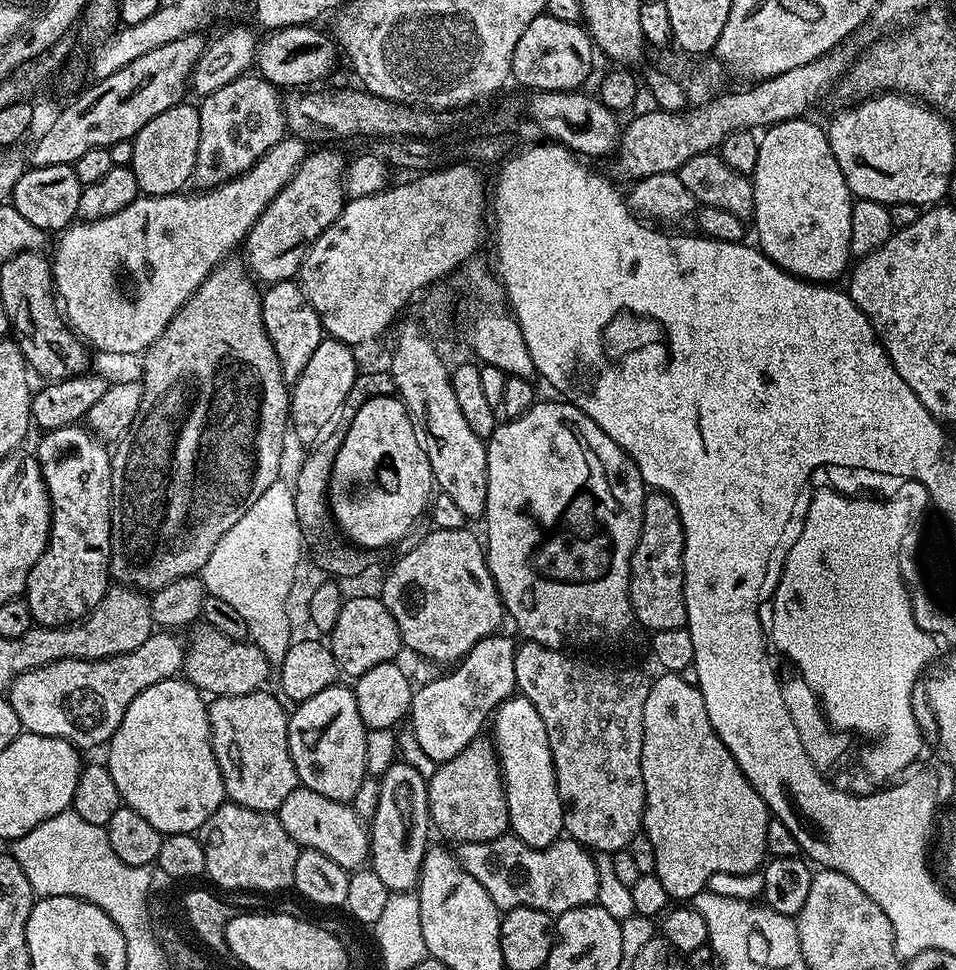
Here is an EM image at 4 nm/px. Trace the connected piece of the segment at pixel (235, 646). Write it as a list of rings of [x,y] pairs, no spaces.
[[[207,622],[193,627],[191,632],[192,644],[190,640],[184,654],[182,676],[183,679],[199,688],[201,693],[212,698],[245,696],[251,692],[261,691],[267,685],[264,683],[268,680],[270,665],[266,654],[262,654],[258,645],[234,638],[226,638],[226,634],[222,634]]]

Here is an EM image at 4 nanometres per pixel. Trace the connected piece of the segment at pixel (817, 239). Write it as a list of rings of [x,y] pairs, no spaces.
[[[797,118],[767,129],[759,137],[759,141],[758,162],[750,173],[756,207],[752,212],[752,220],[756,224],[755,243],[764,255],[791,276],[798,276],[809,282],[836,282],[850,268],[848,247],[854,197],[834,158],[834,150],[830,150],[827,131],[811,124],[808,118]]]

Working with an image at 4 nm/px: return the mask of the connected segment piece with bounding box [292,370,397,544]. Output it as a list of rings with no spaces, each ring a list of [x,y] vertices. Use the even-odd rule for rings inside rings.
[[[376,370],[357,373],[350,392],[346,394],[345,401],[337,407],[332,416],[329,416],[327,425],[322,430],[319,439],[307,449],[302,469],[300,469],[297,480],[292,484],[299,526],[305,535],[314,534],[315,538],[322,544],[328,540],[328,530],[332,528],[331,511],[328,507],[329,474],[333,470],[334,458],[337,457],[338,450],[341,449],[342,442],[345,441],[346,433],[350,430],[350,424],[354,422],[358,410],[372,397],[393,396],[396,393],[396,383],[391,371]]]

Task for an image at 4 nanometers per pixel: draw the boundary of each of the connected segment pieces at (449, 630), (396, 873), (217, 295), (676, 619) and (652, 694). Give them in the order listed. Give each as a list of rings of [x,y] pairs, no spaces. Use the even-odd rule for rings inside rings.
[[[467,527],[459,528],[458,530],[442,530],[441,528],[437,528],[429,531],[429,536],[422,537],[421,540],[389,570],[388,577],[384,580],[384,585],[378,589],[378,595],[380,599],[383,600],[386,610],[390,610],[394,622],[398,622],[401,645],[403,645],[407,651],[409,648],[410,651],[417,652],[414,653],[417,657],[435,661],[436,664],[440,666],[445,666],[445,664],[448,664],[447,666],[452,666],[461,661],[480,639],[491,636],[492,633],[495,633],[497,629],[500,628],[499,624],[502,623],[503,620],[506,620],[504,603],[500,600],[500,591],[496,589],[496,583],[488,569],[485,545],[482,543],[479,535],[476,537],[474,533],[468,531],[469,529]]]
[[[403,762],[391,764],[378,779],[378,809],[369,827],[370,866],[389,892],[413,891],[419,883],[421,864],[430,846],[428,781],[414,766]]]
[[[229,258],[211,272],[200,289],[170,318],[166,330],[143,353],[142,402],[130,430],[120,437],[112,452],[112,559],[110,576],[117,585],[135,588],[145,594],[170,586],[178,578],[203,573],[206,558],[210,558],[214,546],[262,498],[262,493],[279,479],[283,436],[290,431],[290,388],[284,379],[278,354],[266,334],[262,318],[262,292],[250,275],[243,259]]]
[[[649,491],[644,498],[642,530],[632,555],[632,573],[628,583],[628,593],[632,599],[632,615],[635,623],[648,628],[649,633],[658,630],[674,630],[687,625],[686,598],[684,597],[684,527],[680,521],[674,502],[665,492]]]
[[[664,672],[660,674],[657,680],[653,679],[648,685],[646,694],[646,710],[644,711],[644,733],[642,734],[642,782],[644,783],[644,822],[642,825],[643,835],[650,838],[654,846],[654,858],[656,859],[655,875],[658,882],[662,882],[663,888],[669,898],[676,902],[691,901],[693,896],[707,889],[707,880],[714,874],[729,872],[730,874],[746,874],[747,872],[757,871],[765,863],[768,856],[768,847],[766,846],[766,826],[770,819],[770,813],[766,802],[754,790],[754,786],[742,774],[734,754],[726,750],[722,738],[710,726],[710,714],[706,714],[706,702],[702,698],[700,689],[696,687],[691,679],[675,672]]]

